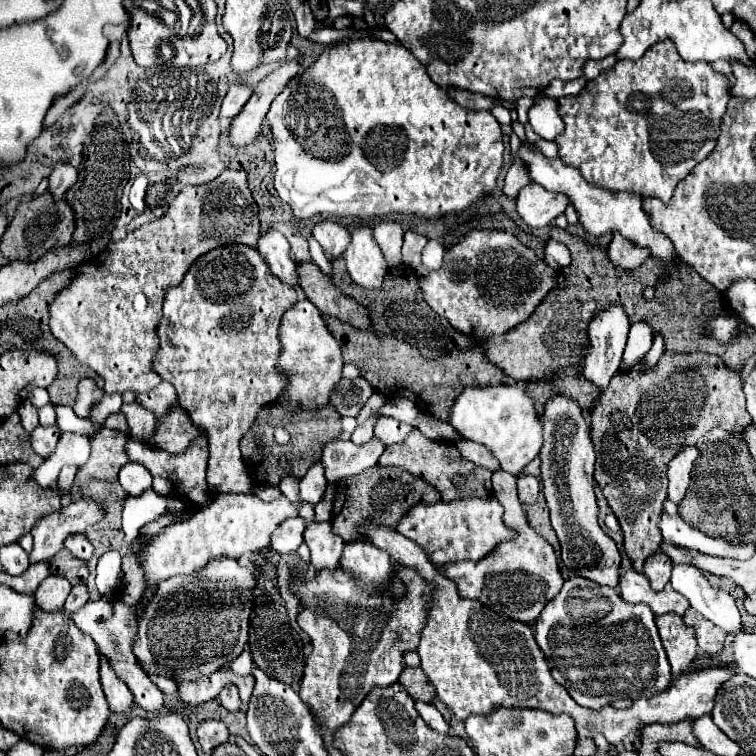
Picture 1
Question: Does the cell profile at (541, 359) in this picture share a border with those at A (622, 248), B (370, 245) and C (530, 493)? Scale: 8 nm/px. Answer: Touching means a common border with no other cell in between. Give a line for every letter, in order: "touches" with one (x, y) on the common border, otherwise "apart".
A: touches (618, 266)
B: apart
C: apart

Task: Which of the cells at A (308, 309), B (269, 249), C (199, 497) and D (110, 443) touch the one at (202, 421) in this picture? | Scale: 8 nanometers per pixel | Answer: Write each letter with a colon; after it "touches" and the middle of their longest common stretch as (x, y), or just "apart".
A: touches (281, 347)
B: touches (272, 272)
C: touches (206, 463)
D: apart

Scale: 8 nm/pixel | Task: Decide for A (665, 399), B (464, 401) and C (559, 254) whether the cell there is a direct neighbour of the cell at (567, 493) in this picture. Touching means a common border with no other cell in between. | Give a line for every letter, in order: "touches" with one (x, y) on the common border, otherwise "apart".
A: touches (594, 451)
B: touches (542, 434)
C: apart

